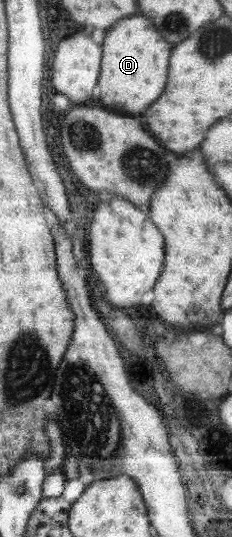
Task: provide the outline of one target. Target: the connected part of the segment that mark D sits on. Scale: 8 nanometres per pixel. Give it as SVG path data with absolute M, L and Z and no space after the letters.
M131 16L115 22L111 30L99 34L103 53L101 55L100 77L97 78L97 94L103 108L117 114L139 114L149 106L165 86L169 44L153 28L151 20Z

